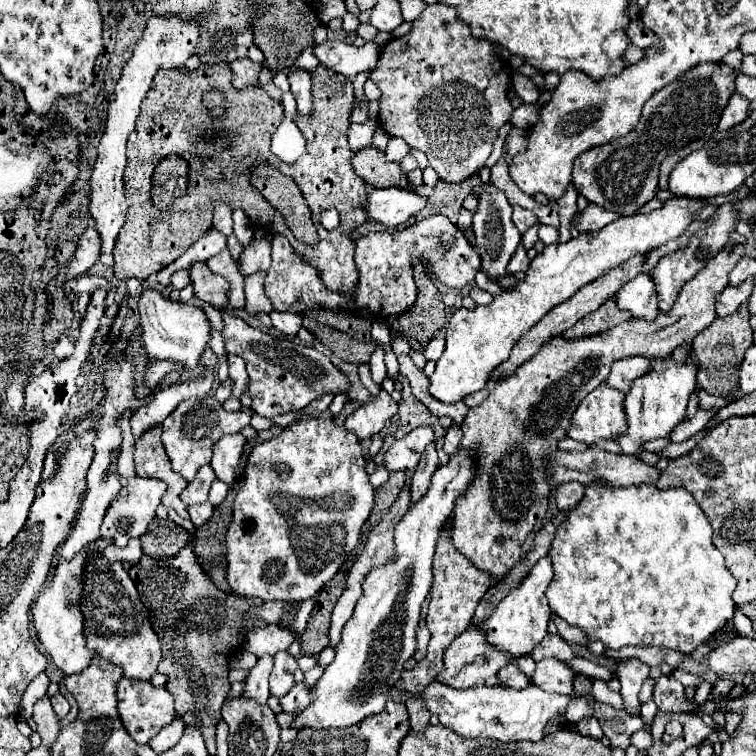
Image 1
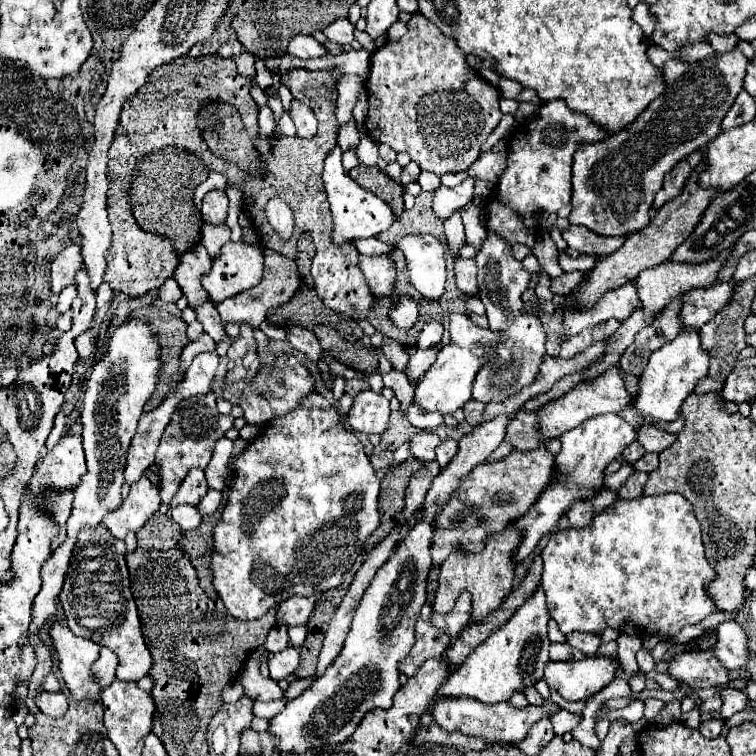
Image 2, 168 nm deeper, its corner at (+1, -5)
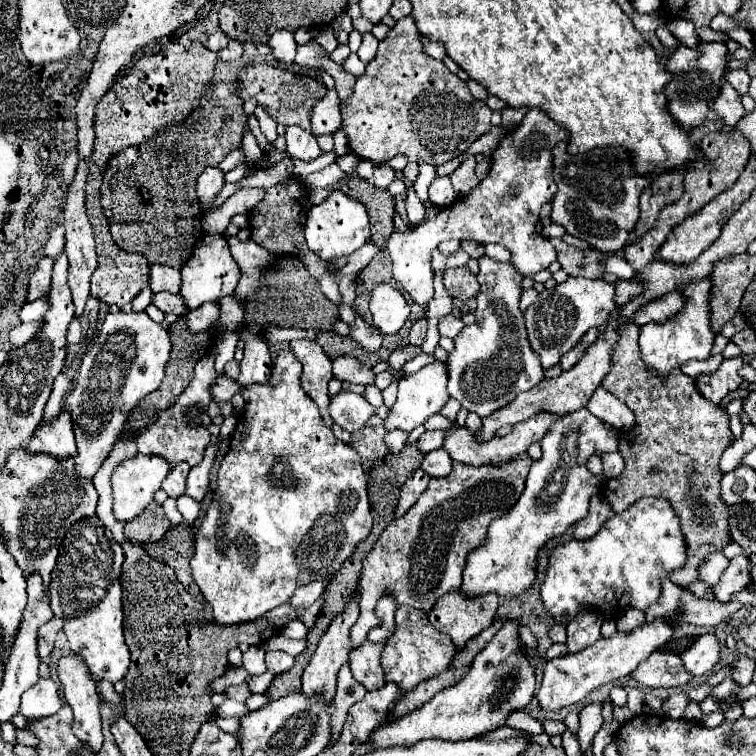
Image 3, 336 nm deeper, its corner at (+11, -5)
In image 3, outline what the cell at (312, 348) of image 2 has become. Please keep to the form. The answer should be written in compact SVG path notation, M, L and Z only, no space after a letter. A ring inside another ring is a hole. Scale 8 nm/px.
M278 350L278 356L274 360L274 366L272 366L272 376L268 382L264 384L250 384L250 386L242 386L238 384L236 380L228 378L226 374L220 374L216 378L216 382L210 386L210 394L216 402L230 401L234 394L242 394L244 396L244 412L236 424L236 430L234 434L230 436L230 450L228 454L224 456L222 460L222 466L218 470L218 488L212 496L212 502L206 510L206 516L202 518L202 524L200 528L196 530L196 536L194 536L194 556L190 560L192 564L192 576L200 588L200 592L204 594L206 602L212 606L212 614L214 614L214 620L222 626L234 626L234 624L244 624L244 622L252 622L260 616L264 616L266 612L270 612L272 608L280 606L280 604L286 604L294 590L304 586L304 584L310 584L312 580L326 580L326 578L332 578L340 566L350 558L350 554L354 552L356 544L360 540L364 540L370 530L372 530L372 514L370 514L370 504L368 504L368 494L366 494L366 476L364 476L364 470L362 470L362 462L360 462L360 456L358 452L336 440L332 430L324 426L324 422L320 420L320 410L316 408L316 404L304 394L302 386L300 386L300 374L302 374L302 364L296 360L296 356L290 352L290 350Z

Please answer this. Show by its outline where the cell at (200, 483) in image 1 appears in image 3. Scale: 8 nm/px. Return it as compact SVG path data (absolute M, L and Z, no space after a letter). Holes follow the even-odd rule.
M184 462L176 464L174 468L170 468L168 476L166 476L164 482L162 482L164 492L168 492L170 498L180 498L180 496L184 494L184 490L186 490L186 476L188 476L188 470L190 470L190 466L184 464Z

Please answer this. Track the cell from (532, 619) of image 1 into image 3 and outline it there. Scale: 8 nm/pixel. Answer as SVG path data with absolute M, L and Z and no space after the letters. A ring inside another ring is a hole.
M506 622L500 632L486 644L486 648L474 658L464 680L450 688L444 688L422 708L398 720L392 720L392 724L386 722L376 730L372 738L368 738L368 744L374 750L380 750L390 746L412 746L420 740L430 738L452 742L472 740L504 726L506 718L512 712L524 710L530 704L536 690L534 668L526 656L518 654L518 626L518 622Z

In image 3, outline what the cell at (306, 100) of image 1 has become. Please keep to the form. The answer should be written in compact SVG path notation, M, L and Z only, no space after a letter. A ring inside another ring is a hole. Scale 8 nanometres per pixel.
M288 126L286 128L286 144L288 144L288 156L296 160L316 160L322 150L316 142L316 136L302 130L300 126Z

